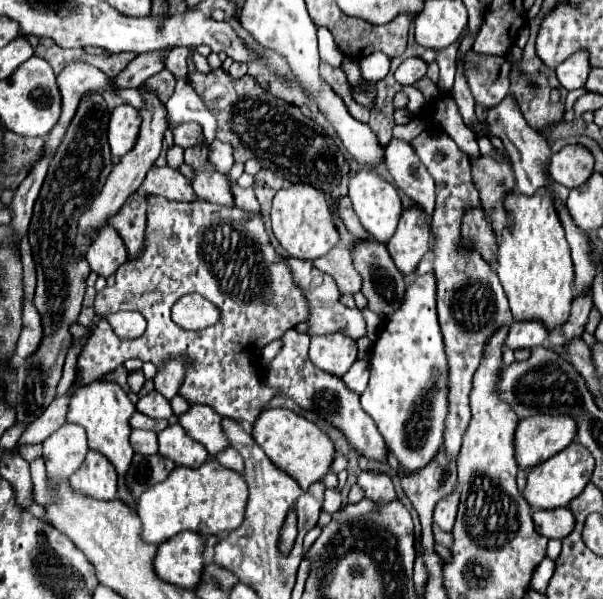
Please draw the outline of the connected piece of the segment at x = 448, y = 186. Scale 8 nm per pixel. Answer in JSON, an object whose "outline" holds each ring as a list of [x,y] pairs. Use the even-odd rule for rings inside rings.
{"outline":[[[436,130],[422,132],[410,144],[422,164],[428,168],[432,178],[436,180],[436,208],[432,214],[432,244],[434,244],[434,276],[436,276],[436,310],[440,332],[444,338],[444,352],[448,358],[448,422],[444,430],[444,444],[448,456],[456,458],[462,446],[462,436],[470,422],[470,390],[472,390],[472,374],[482,360],[482,350],[486,340],[498,330],[502,324],[512,324],[512,314],[508,308],[506,294],[500,286],[496,272],[476,250],[462,250],[460,244],[460,222],[466,206],[480,206],[478,190],[474,188],[470,176],[470,160],[456,146],[456,142]],[[436,154],[444,154],[442,160],[436,162]]]}

